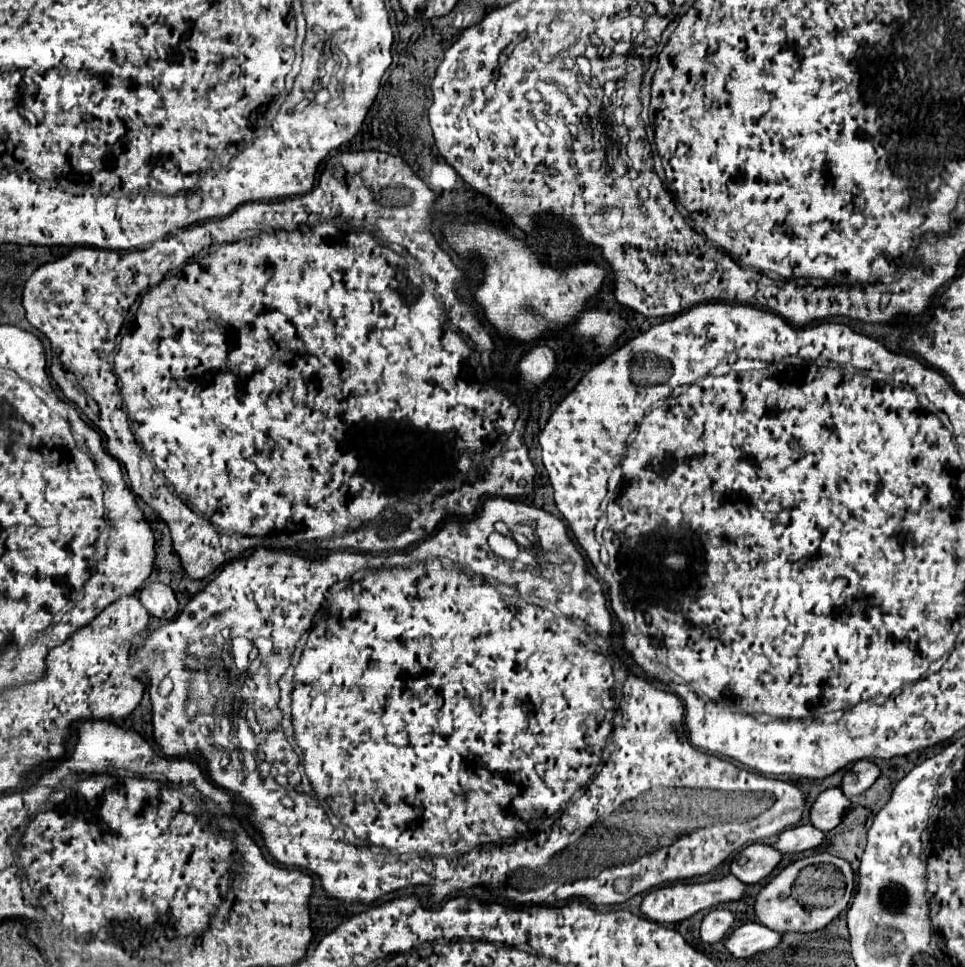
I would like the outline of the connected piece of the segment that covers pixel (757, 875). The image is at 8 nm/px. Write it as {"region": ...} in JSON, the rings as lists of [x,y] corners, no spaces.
{"region":[[[753,843],[745,847],[733,861],[731,861],[731,873],[741,879],[745,885],[755,885],[771,875],[771,871],[781,861],[781,853],[775,851],[771,845]]]}

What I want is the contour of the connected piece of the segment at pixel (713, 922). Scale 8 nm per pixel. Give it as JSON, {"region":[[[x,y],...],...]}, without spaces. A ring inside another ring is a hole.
{"region":[[[711,909],[701,921],[701,941],[703,943],[719,943],[727,937],[733,927],[733,913],[729,909]]]}

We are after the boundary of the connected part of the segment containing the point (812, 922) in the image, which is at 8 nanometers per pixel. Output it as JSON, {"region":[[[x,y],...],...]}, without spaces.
{"region":[[[829,853],[799,859],[775,875],[755,897],[757,921],[777,933],[813,933],[829,925],[849,903],[855,877],[845,859]]]}

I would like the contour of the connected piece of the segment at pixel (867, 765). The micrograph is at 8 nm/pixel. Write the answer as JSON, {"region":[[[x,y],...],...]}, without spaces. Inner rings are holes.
{"region":[[[857,761],[851,765],[851,769],[843,775],[843,781],[841,781],[841,791],[847,795],[847,797],[855,797],[855,795],[861,795],[865,793],[873,783],[875,779],[879,777],[879,767],[871,761]]]}

